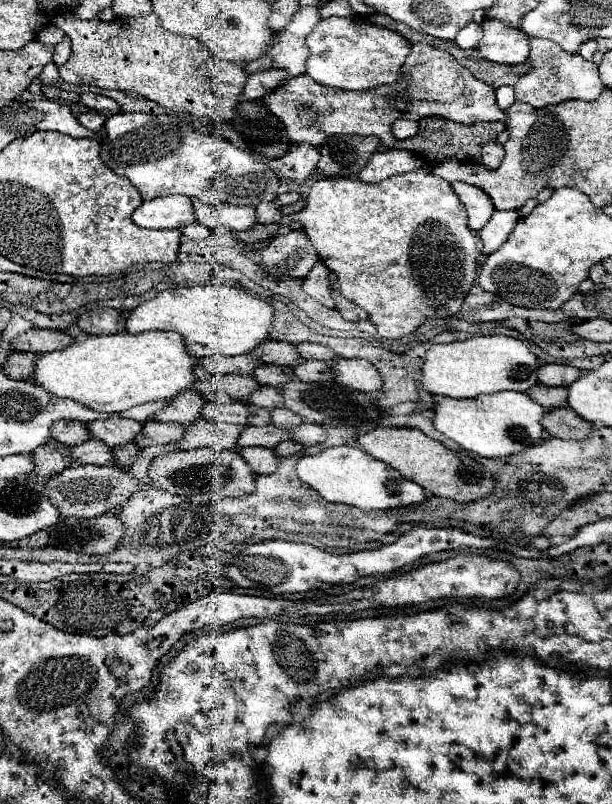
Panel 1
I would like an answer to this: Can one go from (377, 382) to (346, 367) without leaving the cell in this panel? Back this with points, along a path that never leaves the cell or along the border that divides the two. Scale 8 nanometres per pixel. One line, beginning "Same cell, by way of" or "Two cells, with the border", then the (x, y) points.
Same cell, by way of (360, 378)

